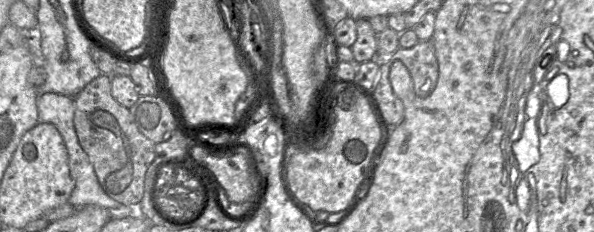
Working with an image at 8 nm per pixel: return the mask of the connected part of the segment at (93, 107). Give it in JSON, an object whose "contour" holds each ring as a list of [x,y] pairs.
{"contour":[[[102,74],[75,97],[74,125],[105,193],[126,207],[137,208],[144,196],[148,168],[155,161],[156,144],[139,130],[130,108],[113,97],[111,75]]]}

